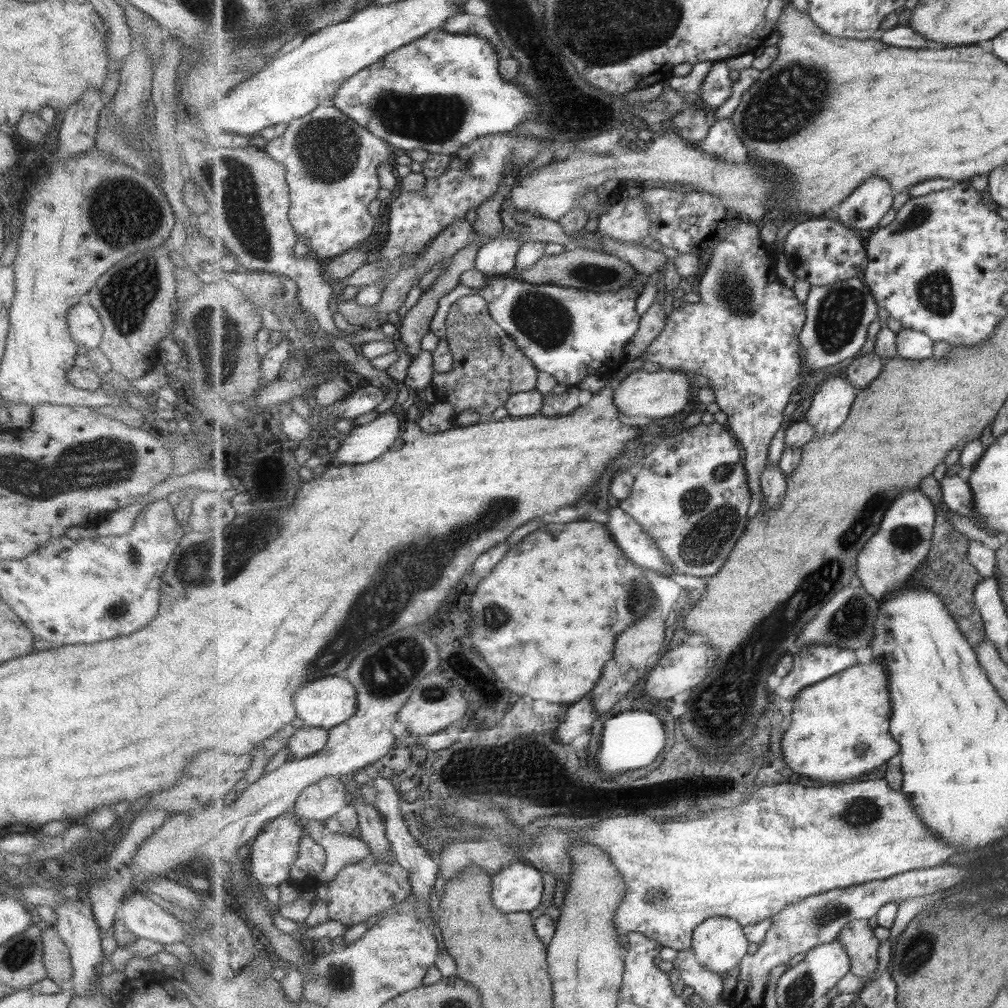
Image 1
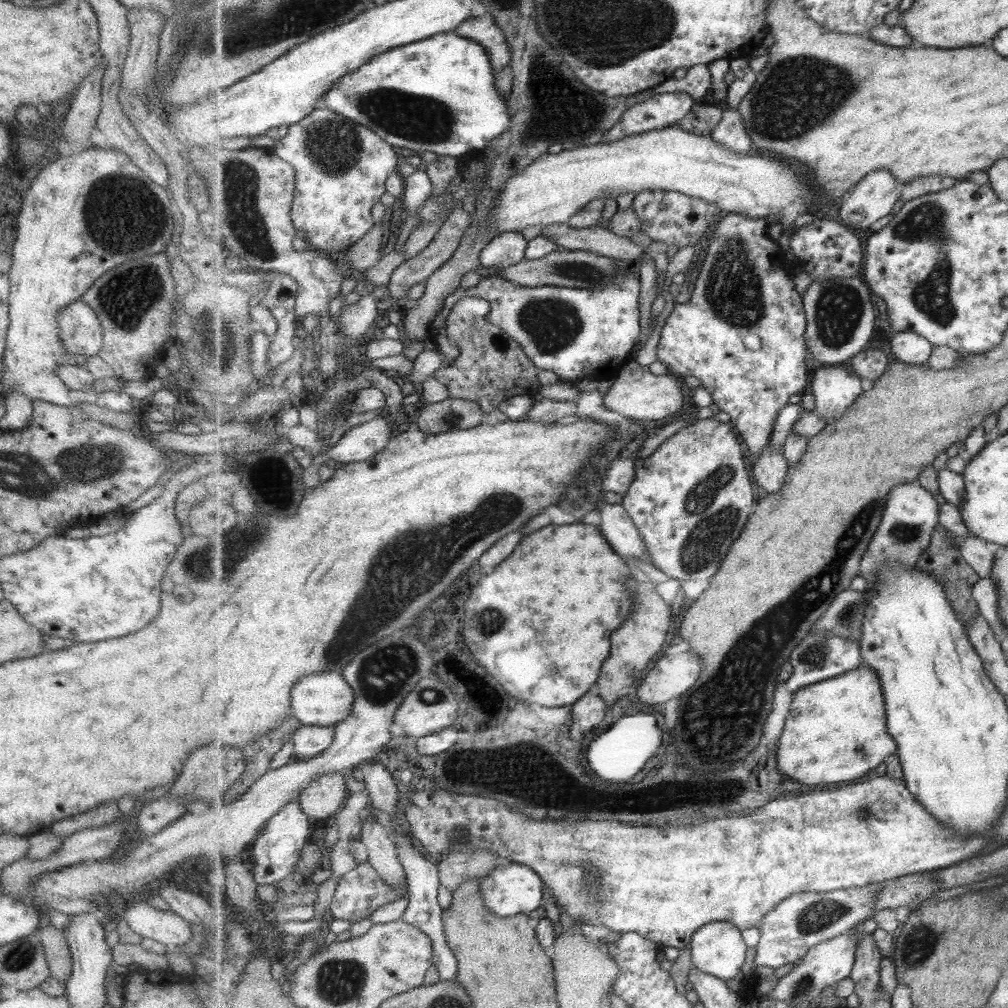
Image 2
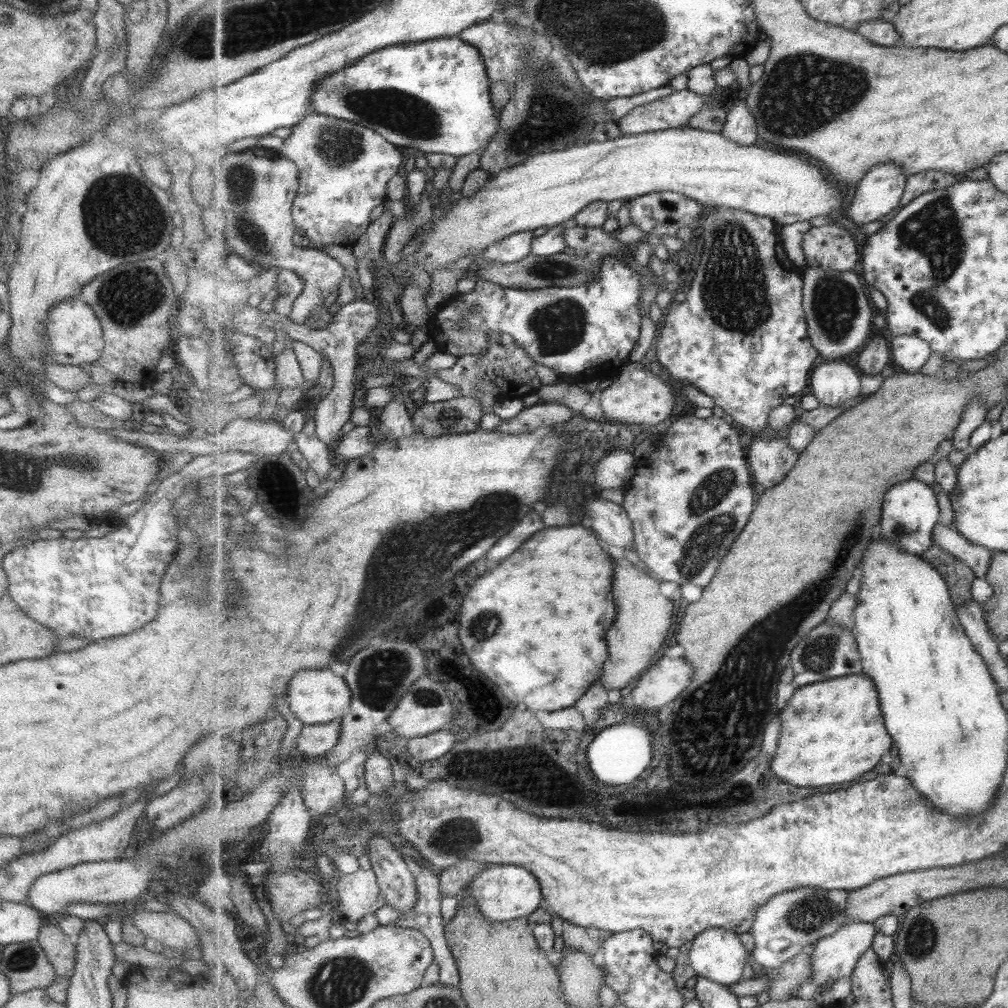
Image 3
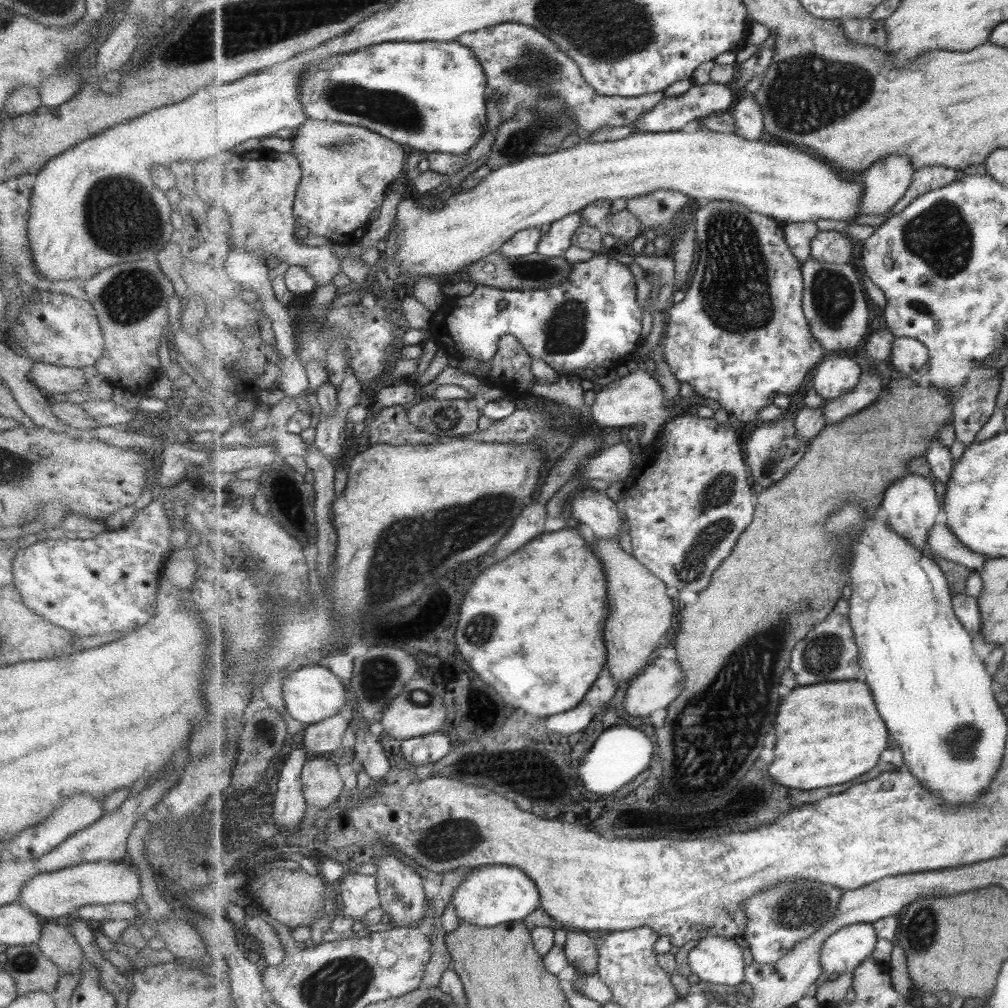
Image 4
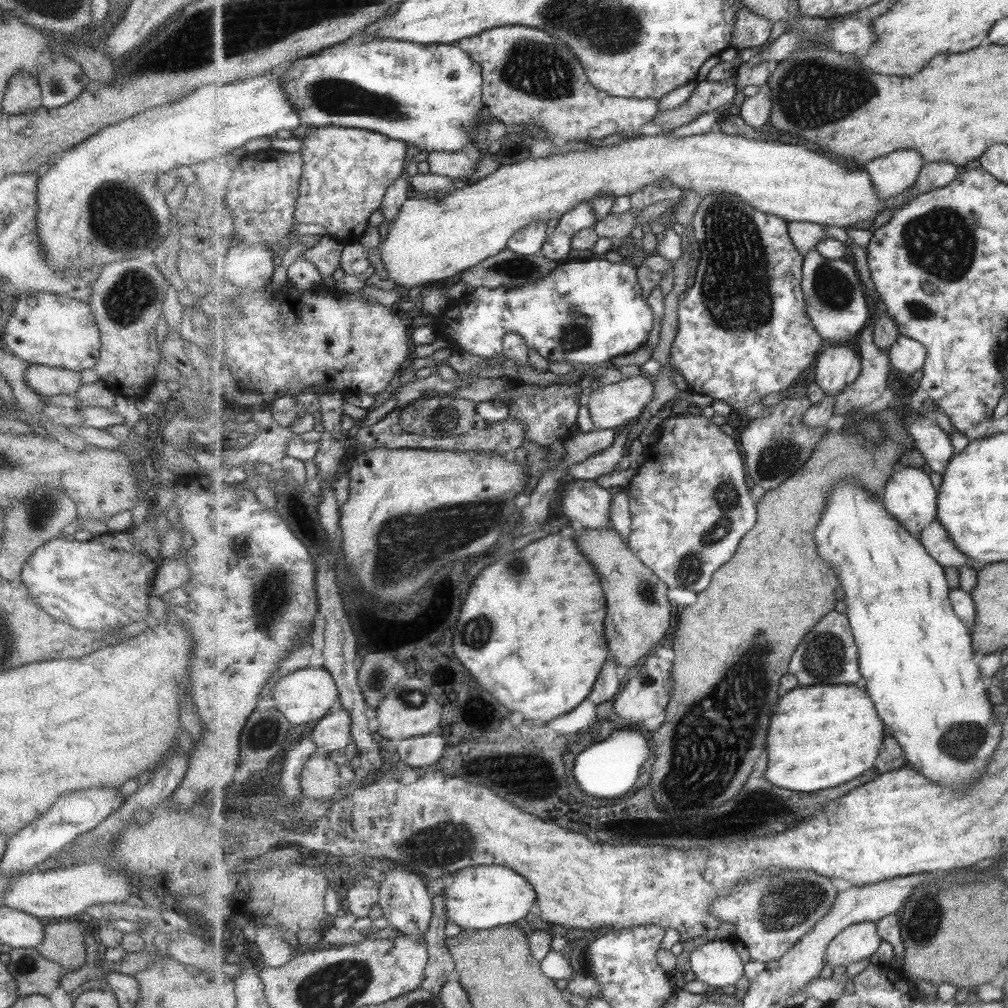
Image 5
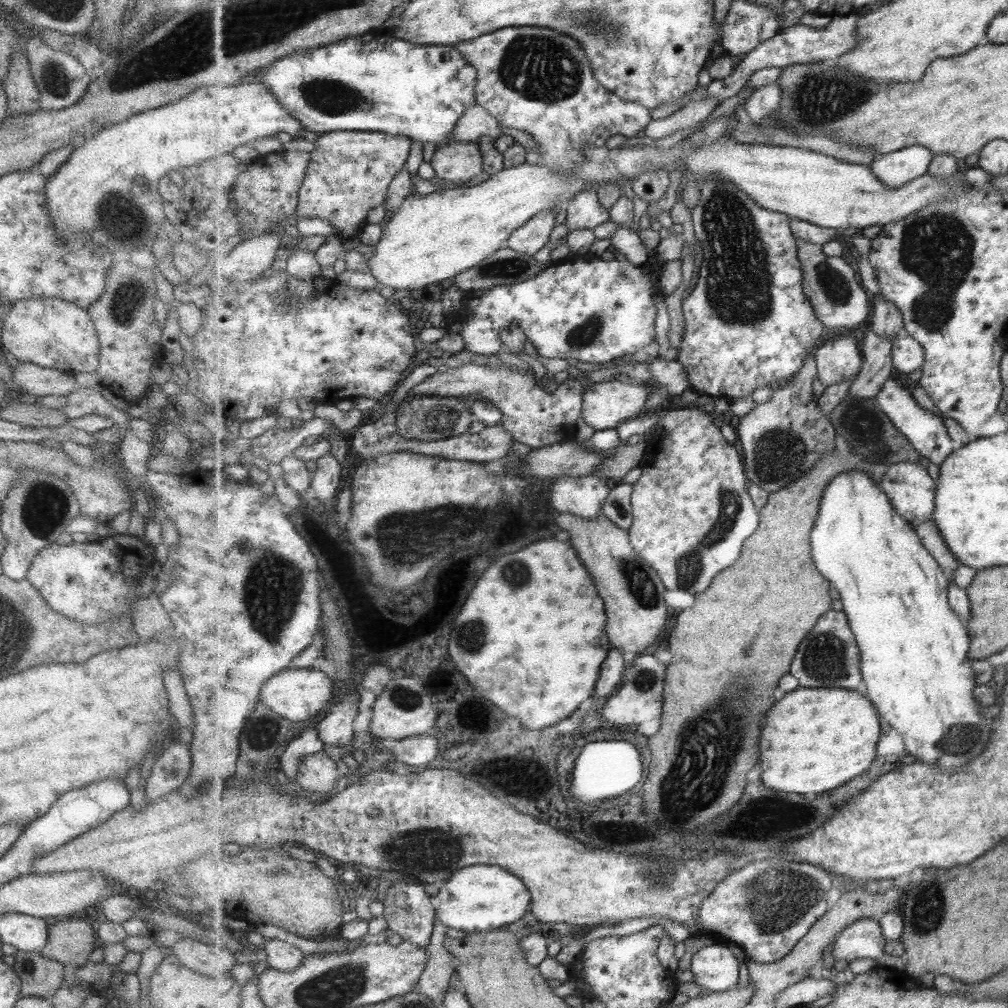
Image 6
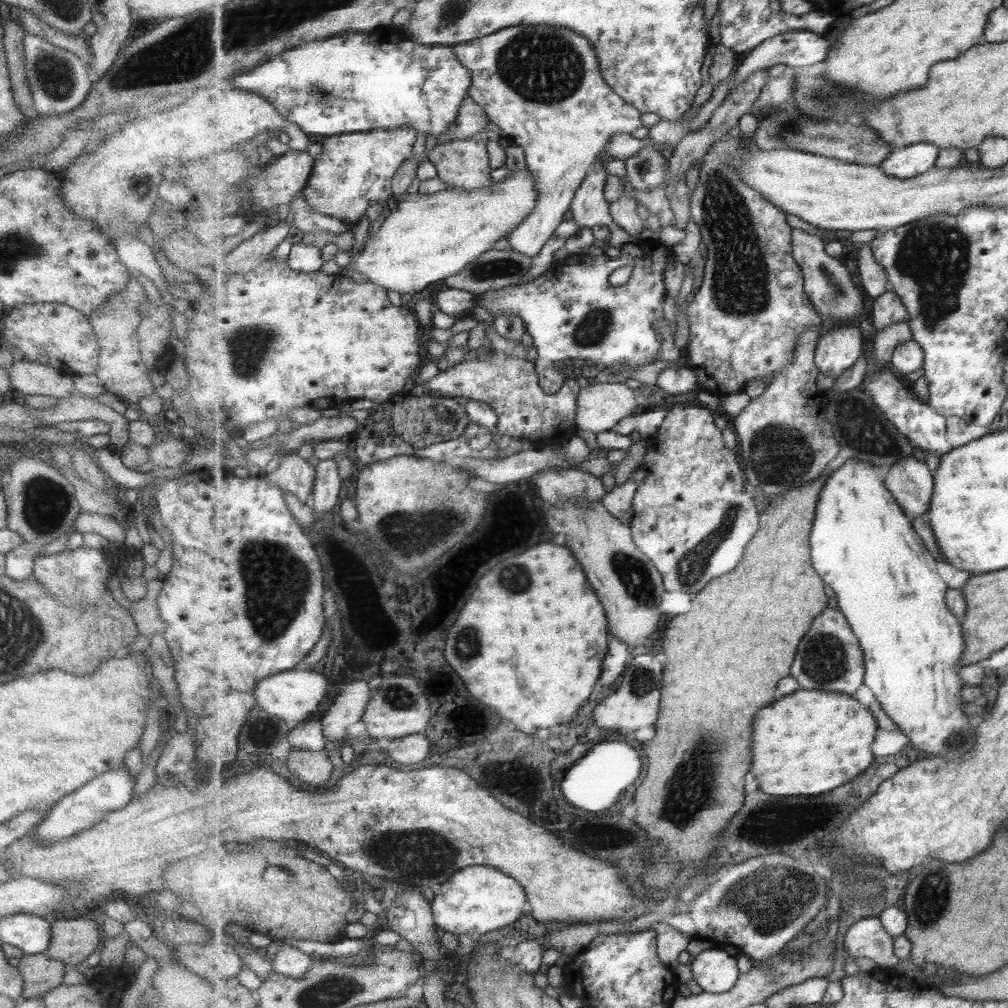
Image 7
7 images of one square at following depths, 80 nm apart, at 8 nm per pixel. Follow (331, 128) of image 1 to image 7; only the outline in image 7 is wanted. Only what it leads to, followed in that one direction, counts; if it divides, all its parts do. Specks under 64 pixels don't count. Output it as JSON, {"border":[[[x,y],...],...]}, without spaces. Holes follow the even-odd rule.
{"border":[[[412,126],[324,138],[322,153],[315,159],[309,182],[302,190],[306,204],[314,213],[334,217],[352,231],[376,200],[385,205],[390,203],[392,180],[401,165],[413,155],[415,140],[417,131]]]}

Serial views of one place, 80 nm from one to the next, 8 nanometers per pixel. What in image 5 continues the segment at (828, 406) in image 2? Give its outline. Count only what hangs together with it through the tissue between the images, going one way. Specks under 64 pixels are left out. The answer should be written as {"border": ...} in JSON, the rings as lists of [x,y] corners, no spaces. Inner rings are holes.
{"border":[[[826,346],[816,362],[814,380],[829,394],[841,394],[862,373],[862,360],[850,346]]]}

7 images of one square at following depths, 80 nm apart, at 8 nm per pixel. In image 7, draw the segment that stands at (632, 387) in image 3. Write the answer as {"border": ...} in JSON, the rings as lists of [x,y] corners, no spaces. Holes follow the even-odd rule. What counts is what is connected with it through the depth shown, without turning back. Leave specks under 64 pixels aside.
{"border":[[[589,381],[580,392],[577,420],[572,431],[590,430],[597,435],[640,411],[634,388],[625,383]]]}

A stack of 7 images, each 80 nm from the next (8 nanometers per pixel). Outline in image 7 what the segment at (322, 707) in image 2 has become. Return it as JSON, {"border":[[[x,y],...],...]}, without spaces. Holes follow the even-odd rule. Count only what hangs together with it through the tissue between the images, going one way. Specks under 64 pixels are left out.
{"border":[[[298,667],[264,678],[258,683],[255,696],[258,707],[263,708],[267,714],[300,724],[320,709],[327,696],[327,688],[329,679],[325,674],[319,674],[310,667]]]}

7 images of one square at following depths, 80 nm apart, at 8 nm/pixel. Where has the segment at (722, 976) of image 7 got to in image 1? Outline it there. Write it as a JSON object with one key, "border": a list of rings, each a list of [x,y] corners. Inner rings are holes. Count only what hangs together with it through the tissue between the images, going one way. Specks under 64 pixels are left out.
{"border":[[[714,916],[695,929],[692,949],[704,967],[725,976],[724,972],[739,966],[749,945],[737,919]]]}

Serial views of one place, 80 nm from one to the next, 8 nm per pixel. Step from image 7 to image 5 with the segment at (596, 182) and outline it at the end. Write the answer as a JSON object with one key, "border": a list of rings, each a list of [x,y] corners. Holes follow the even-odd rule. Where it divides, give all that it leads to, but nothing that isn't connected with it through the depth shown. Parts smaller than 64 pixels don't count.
{"border":[[[584,202],[559,219],[553,234],[547,238],[542,254],[555,262],[568,261],[572,240],[581,231],[597,226],[597,215],[590,202]]]}

